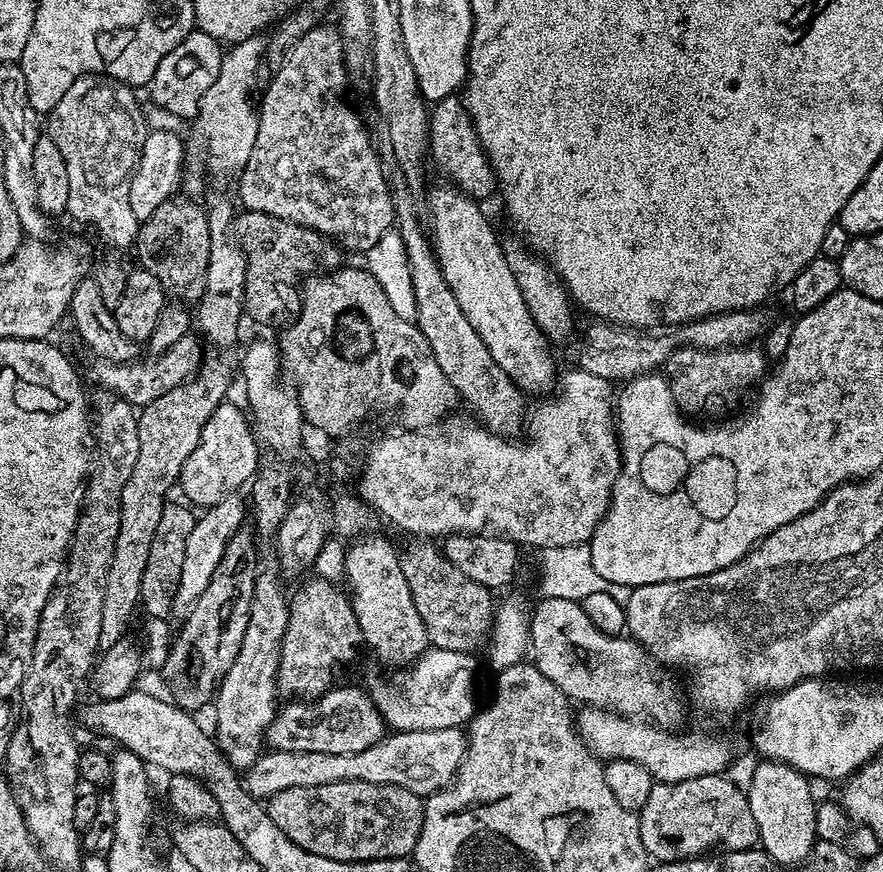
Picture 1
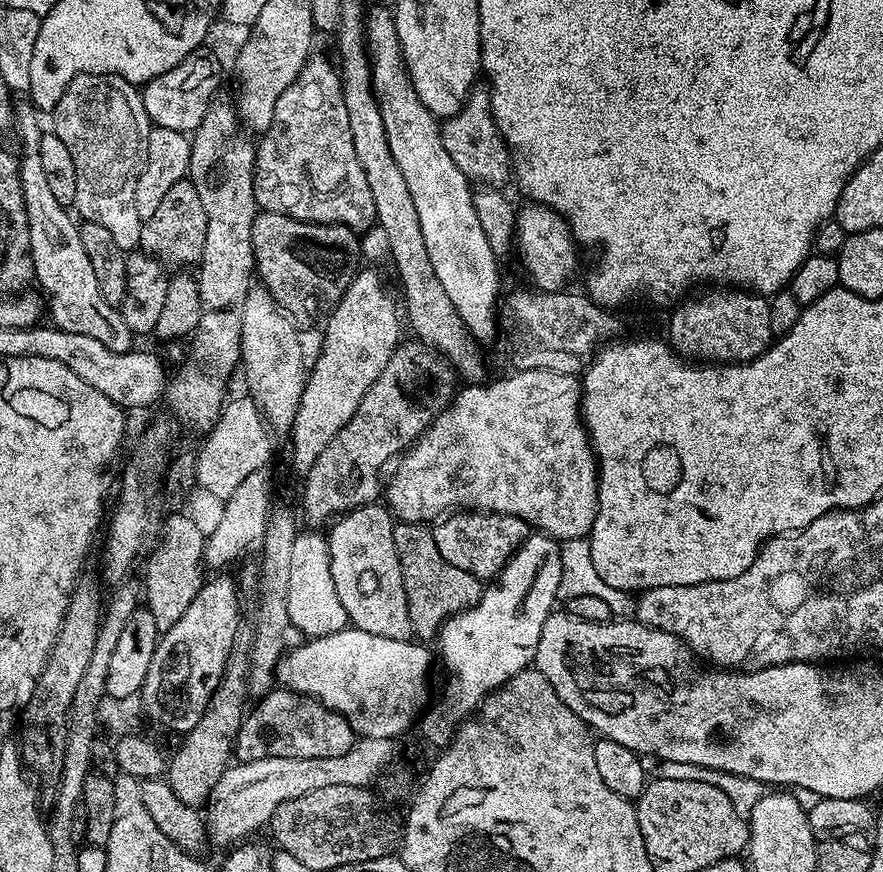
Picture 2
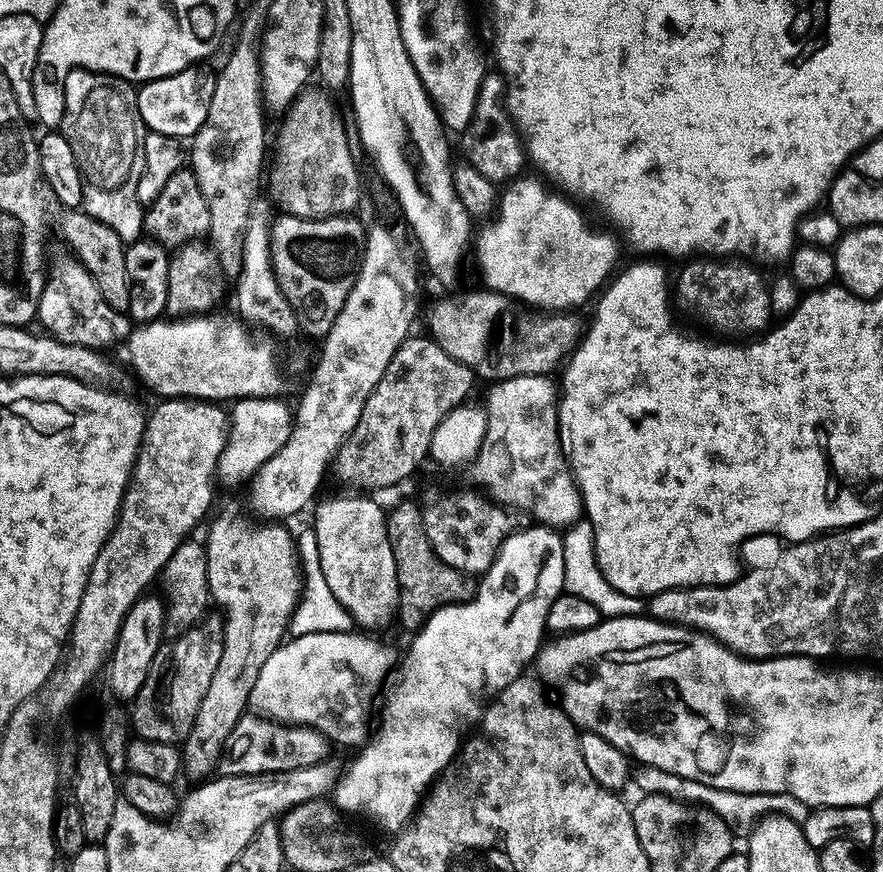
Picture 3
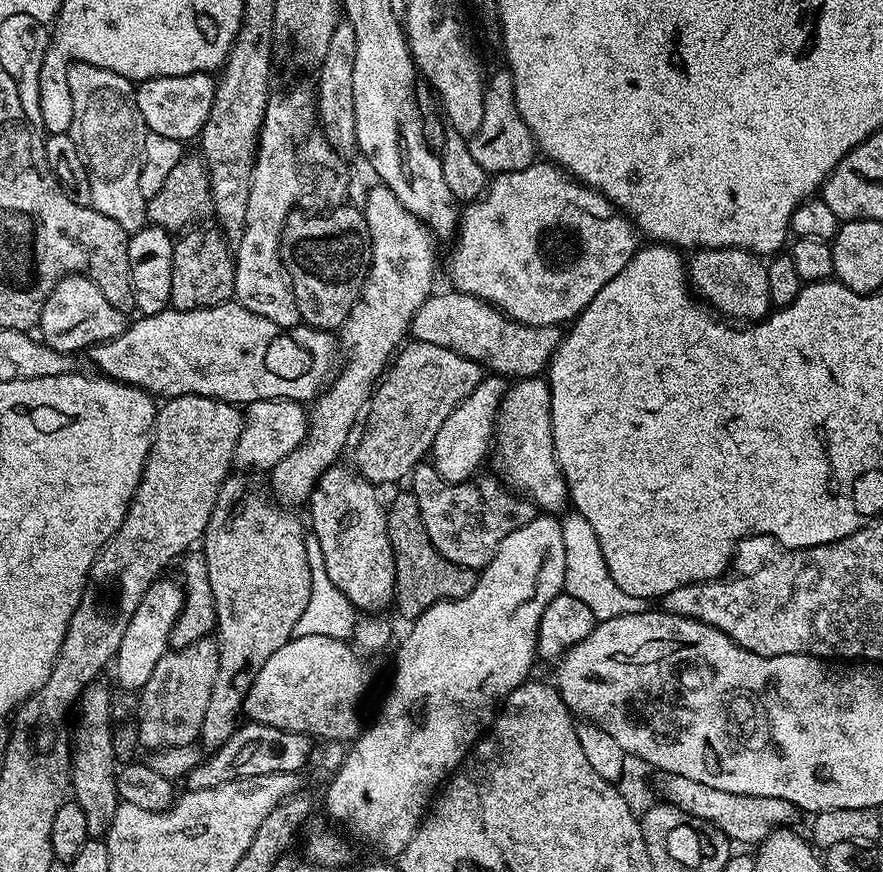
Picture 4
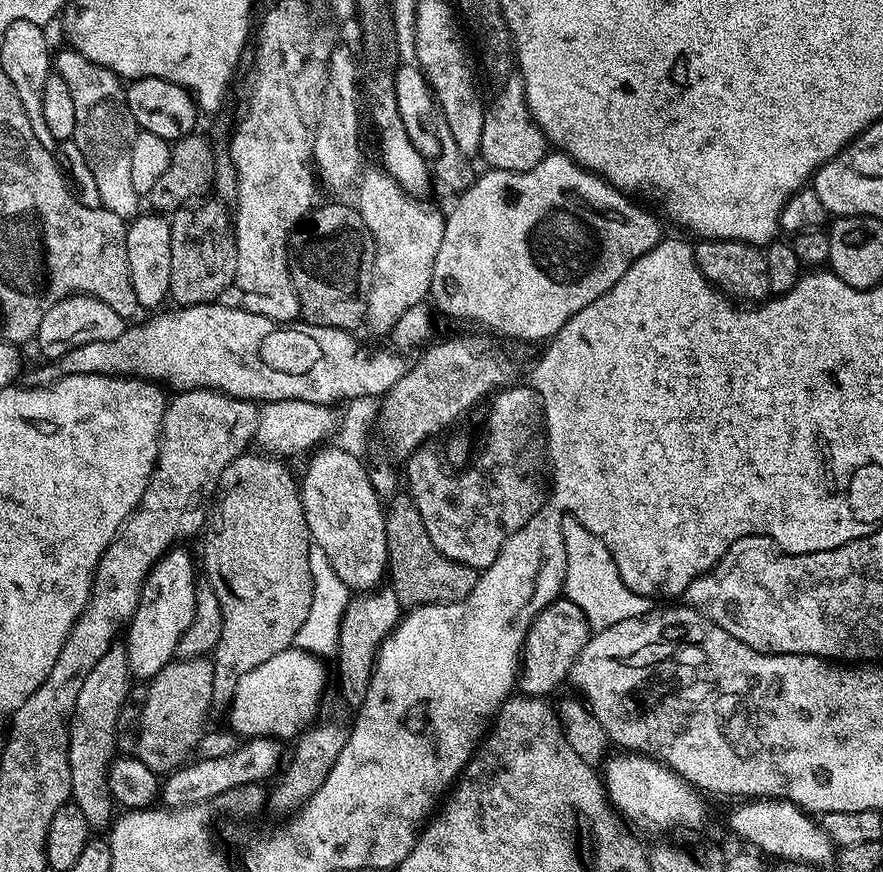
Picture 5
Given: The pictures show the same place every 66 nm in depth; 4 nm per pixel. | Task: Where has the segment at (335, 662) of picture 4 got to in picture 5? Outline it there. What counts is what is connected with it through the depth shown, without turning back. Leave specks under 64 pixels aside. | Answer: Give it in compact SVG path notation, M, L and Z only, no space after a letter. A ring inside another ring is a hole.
M293 646L262 662L257 670L239 680L228 711L229 729L239 737L274 737L293 741L317 721L320 700L326 686L325 664L312 653Z

